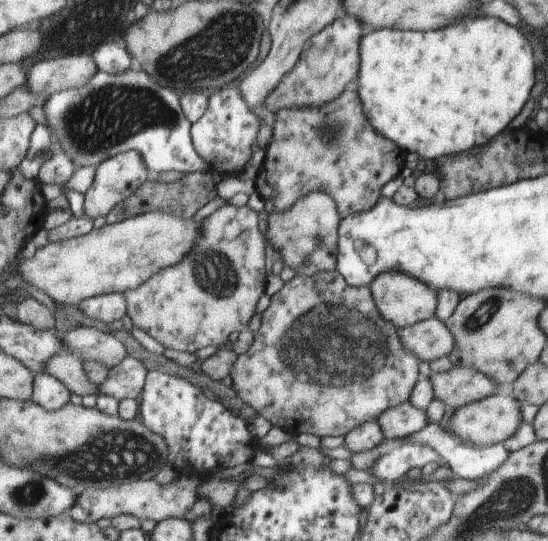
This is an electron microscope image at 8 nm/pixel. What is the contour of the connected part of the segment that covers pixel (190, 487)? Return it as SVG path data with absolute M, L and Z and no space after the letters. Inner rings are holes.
M180 475L178 480L161 485L150 477L147 480L123 483L119 487L89 490L75 495L75 503L69 509L71 517L79 523L95 523L99 519L114 518L121 514L131 514L137 519L151 519L159 523L165 519L183 518L185 513L195 505L197 499L197 476Z

